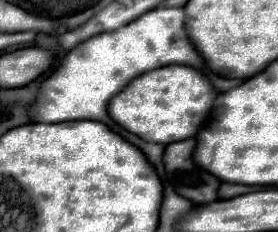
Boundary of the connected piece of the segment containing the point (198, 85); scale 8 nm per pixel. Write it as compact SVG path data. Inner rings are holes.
M172 64L164 68L156 68L132 80L120 96L112 98L108 104L108 112L112 120L116 120L128 132L138 134L140 138L156 144L172 144L186 138L194 138L198 130L208 120L214 104L216 90L210 80L192 66Z

